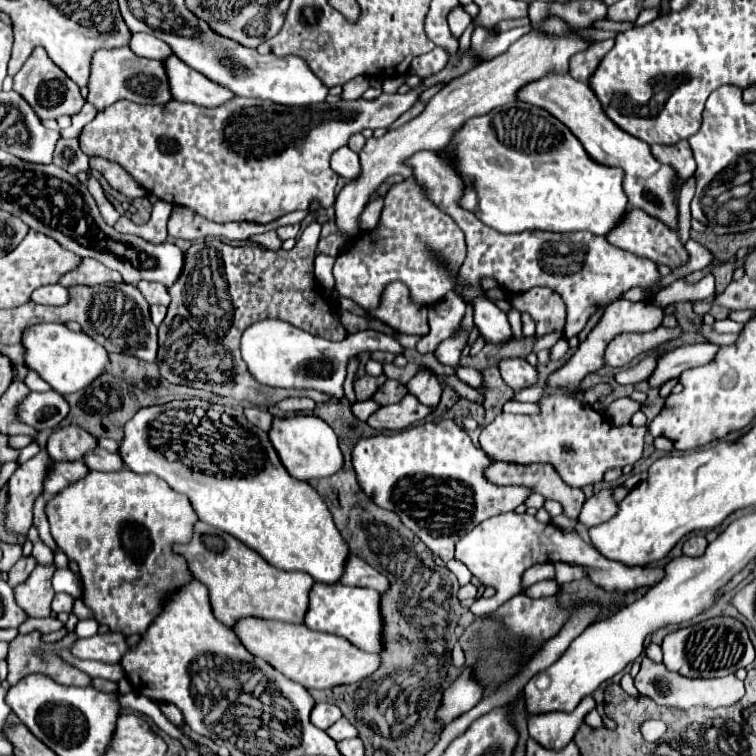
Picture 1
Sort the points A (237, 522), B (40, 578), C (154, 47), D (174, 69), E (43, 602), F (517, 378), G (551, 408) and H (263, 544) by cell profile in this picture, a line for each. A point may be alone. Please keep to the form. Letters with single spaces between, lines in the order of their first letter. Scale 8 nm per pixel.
A H
B E
C
D
F
G

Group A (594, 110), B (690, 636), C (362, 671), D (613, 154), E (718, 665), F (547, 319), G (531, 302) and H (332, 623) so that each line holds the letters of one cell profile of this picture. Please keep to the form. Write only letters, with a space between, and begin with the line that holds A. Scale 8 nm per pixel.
A D
B E
C
F G
H

